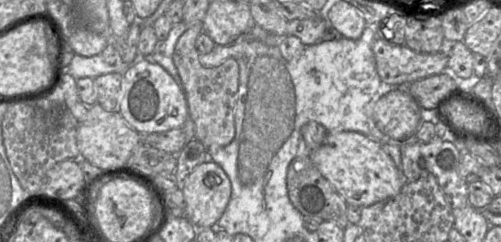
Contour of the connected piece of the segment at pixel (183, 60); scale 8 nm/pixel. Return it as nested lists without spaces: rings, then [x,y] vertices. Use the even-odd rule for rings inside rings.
[[[202,22],[186,25],[187,29],[178,39],[172,59],[185,93],[189,118],[195,126],[195,138],[207,149],[226,146],[235,137],[234,114],[239,90],[239,64],[234,58],[228,58],[217,67],[203,67],[196,48],[196,39],[203,32]]]

